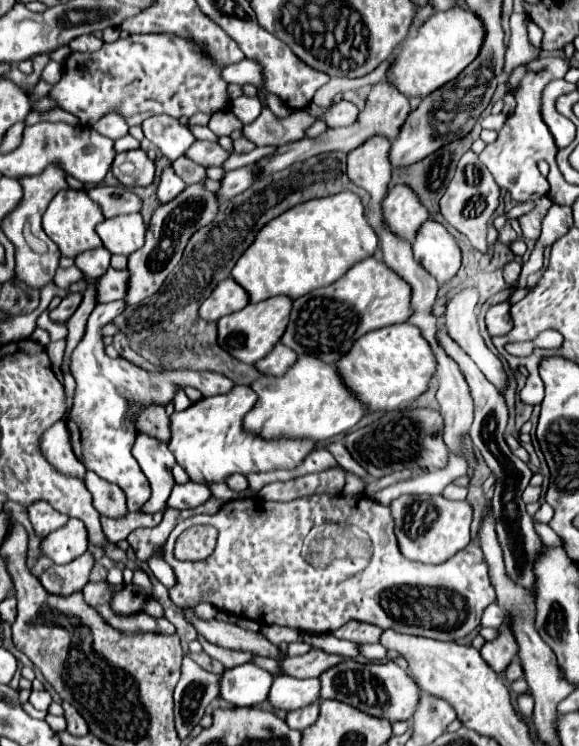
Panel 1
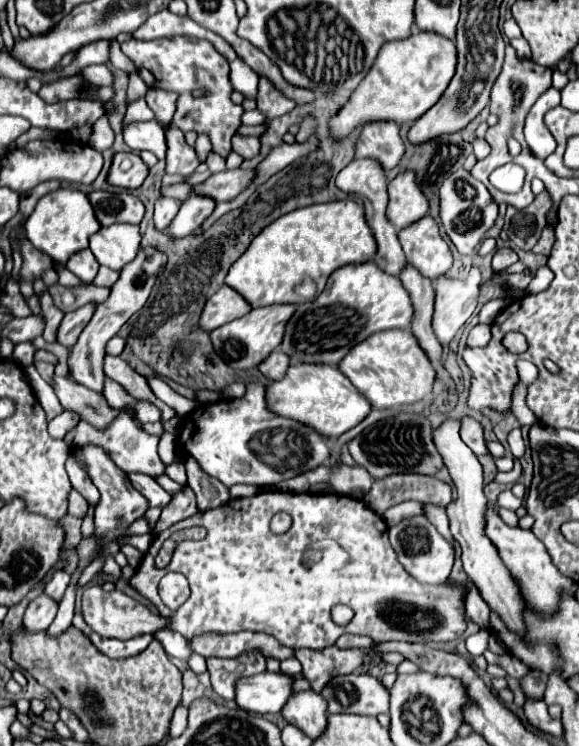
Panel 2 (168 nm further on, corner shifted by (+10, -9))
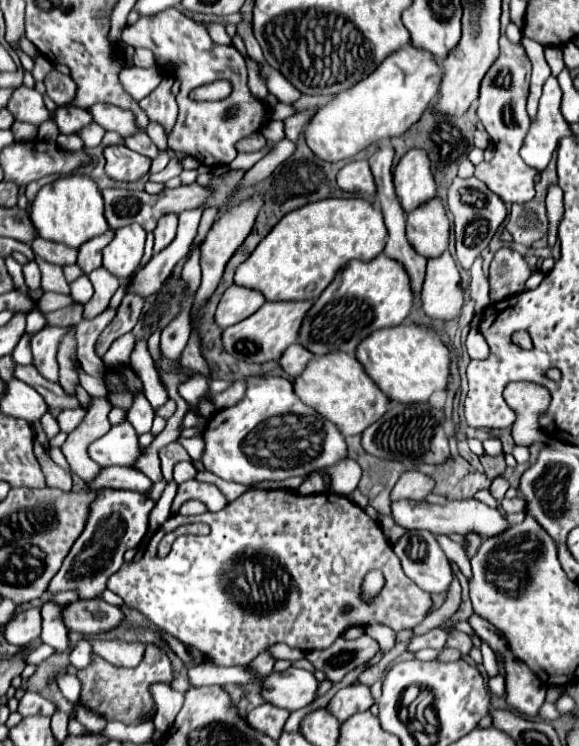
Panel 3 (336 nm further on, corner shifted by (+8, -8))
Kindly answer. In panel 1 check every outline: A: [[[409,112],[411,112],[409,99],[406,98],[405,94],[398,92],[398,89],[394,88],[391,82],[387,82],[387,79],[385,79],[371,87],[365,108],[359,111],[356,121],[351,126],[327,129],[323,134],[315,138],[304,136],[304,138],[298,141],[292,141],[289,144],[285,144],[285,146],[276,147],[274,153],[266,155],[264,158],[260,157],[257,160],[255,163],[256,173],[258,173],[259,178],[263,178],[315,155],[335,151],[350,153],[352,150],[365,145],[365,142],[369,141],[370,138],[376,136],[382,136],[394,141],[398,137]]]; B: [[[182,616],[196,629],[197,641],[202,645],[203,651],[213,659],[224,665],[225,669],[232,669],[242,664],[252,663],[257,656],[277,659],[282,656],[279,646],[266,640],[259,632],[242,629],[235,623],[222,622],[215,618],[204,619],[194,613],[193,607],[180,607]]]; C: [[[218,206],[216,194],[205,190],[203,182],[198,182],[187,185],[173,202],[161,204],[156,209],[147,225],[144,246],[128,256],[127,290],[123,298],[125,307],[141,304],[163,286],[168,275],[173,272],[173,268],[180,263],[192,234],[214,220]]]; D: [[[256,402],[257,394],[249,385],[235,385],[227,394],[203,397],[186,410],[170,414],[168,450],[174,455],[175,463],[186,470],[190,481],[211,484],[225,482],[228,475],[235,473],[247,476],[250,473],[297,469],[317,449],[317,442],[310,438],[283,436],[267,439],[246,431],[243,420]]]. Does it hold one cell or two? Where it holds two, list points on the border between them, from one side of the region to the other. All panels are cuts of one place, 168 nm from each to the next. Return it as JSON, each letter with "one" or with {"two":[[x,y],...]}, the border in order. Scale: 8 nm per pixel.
{"A":"one","B":{"two":[[198,634],[200,633],[213,644],[235,650],[248,650],[257,655]]},"C":"one","D":"one"}

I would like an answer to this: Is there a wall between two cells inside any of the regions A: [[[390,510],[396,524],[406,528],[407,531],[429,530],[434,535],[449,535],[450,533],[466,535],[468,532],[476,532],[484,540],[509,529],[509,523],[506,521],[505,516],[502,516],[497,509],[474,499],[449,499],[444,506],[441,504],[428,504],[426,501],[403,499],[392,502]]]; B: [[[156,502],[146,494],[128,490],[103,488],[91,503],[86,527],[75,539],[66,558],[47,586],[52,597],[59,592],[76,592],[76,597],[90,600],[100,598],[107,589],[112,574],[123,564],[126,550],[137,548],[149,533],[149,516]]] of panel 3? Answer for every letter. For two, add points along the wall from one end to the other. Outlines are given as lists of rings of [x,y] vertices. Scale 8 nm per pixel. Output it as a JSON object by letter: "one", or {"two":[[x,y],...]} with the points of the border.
{"A":"one","B":"one"}

